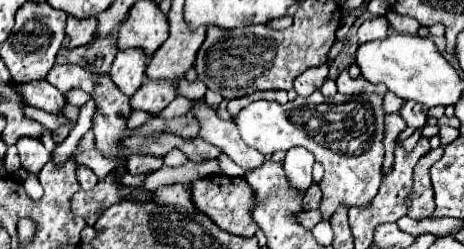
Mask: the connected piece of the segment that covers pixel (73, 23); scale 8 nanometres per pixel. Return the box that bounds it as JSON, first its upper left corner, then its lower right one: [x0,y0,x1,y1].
[67,17,97,47]

